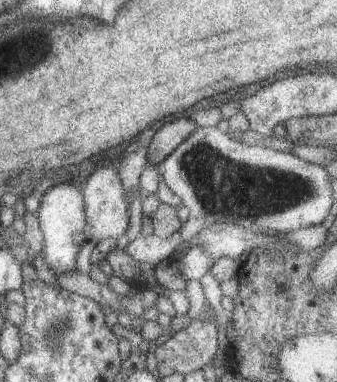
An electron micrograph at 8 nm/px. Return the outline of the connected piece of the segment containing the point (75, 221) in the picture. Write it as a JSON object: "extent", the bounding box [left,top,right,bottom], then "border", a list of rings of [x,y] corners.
{"extent":[37,182,90,275],"border":[[[64,182],[50,188],[41,200],[37,213],[41,217],[40,224],[45,235],[44,258],[55,275],[66,274],[78,270],[78,256],[90,238],[90,224],[88,218],[88,204],[84,188],[76,182]]]}

